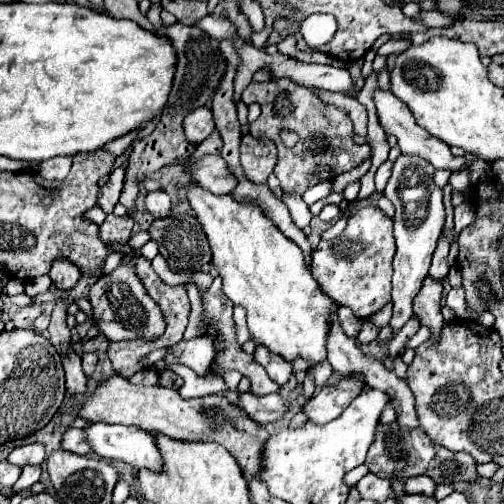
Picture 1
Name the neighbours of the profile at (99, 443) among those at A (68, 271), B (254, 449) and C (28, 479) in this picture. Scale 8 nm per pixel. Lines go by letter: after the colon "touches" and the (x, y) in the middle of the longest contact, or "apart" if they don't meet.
A: apart
B: touches (124, 424)
C: apart

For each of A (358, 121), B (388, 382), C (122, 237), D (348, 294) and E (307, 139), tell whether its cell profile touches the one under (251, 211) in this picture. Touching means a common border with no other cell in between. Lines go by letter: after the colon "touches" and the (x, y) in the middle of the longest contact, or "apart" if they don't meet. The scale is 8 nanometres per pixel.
A: apart
B: touches (328, 333)
C: apart
D: touches (320, 288)
E: apart

